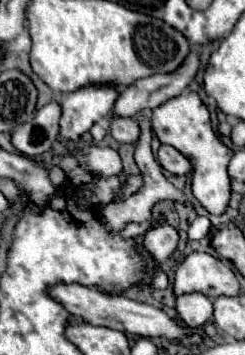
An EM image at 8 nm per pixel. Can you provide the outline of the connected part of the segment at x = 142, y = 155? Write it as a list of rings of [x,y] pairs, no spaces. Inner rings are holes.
[[[139,112],[139,114],[135,114],[133,118],[137,120],[137,124],[139,124],[139,128],[141,128],[139,142],[135,144],[135,162],[137,162],[137,166],[139,166],[139,170],[141,170],[143,186],[141,186],[135,194],[131,194],[129,198],[125,198],[125,200],[113,200],[113,202],[109,202],[107,206],[101,208],[101,218],[103,218],[103,222],[105,222],[105,226],[107,226],[109,230],[119,230],[119,228],[121,228],[123,224],[127,224],[127,222],[139,222],[139,224],[147,222],[147,218],[151,216],[151,210],[153,210],[153,204],[155,204],[155,202],[161,202],[161,200],[187,202],[187,198],[183,196],[183,192],[177,190],[171,182],[167,182],[165,176],[161,174],[161,166],[159,166],[159,162],[155,160],[155,156],[153,156],[153,152],[151,152],[151,136],[153,136],[153,132],[151,132],[151,122],[149,122],[147,114],[145,114],[145,112]]]

